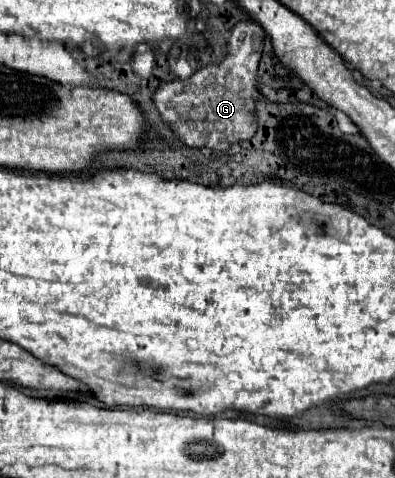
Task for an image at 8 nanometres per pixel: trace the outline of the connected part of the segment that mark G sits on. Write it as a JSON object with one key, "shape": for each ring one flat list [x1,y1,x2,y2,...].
{"shape":[[241,21,231,29,227,55,215,65,195,71,189,79,163,83,153,93,153,103,175,137,187,147,227,151,231,145,251,139,259,125,255,117,257,65,263,53,263,29,253,21]]}

